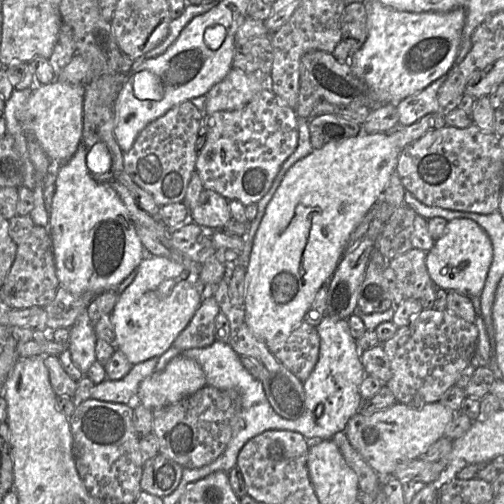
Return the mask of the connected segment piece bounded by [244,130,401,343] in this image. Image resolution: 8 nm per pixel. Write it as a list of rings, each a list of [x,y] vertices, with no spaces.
[[[362,130],[355,137],[314,149],[288,169],[266,206],[245,268],[244,313],[249,328],[259,340],[266,343],[278,335],[290,335],[303,322],[320,288],[329,285],[351,244],[352,233],[367,213],[382,201],[382,193],[395,173],[400,152],[387,133],[365,133]]]

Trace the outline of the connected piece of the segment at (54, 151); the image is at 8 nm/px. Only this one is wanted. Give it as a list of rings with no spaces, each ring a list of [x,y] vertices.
[[[56,79],[48,84],[34,84],[34,87],[36,89],[22,106],[24,134],[32,131],[49,160],[62,165],[75,154],[82,139],[85,85],[74,85]]]

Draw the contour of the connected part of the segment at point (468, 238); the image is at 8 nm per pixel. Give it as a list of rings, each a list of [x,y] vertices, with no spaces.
[[[468,219],[448,221],[443,235],[426,255],[426,266],[437,289],[480,297],[493,261],[493,246],[486,231]]]

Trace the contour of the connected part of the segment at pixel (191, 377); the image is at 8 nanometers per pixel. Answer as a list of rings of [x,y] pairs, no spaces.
[[[186,356],[172,358],[162,373],[154,372],[139,385],[137,403],[155,411],[179,402],[207,386],[201,366]]]

